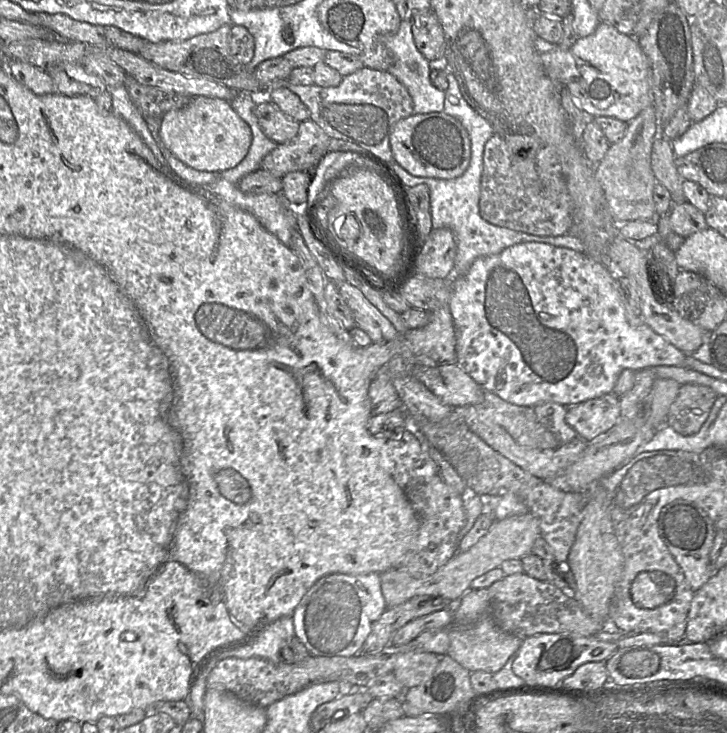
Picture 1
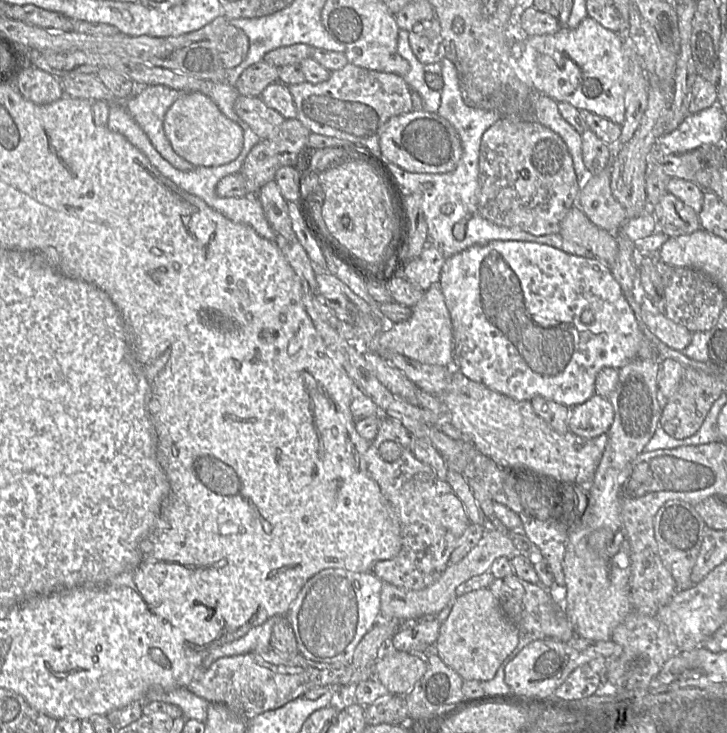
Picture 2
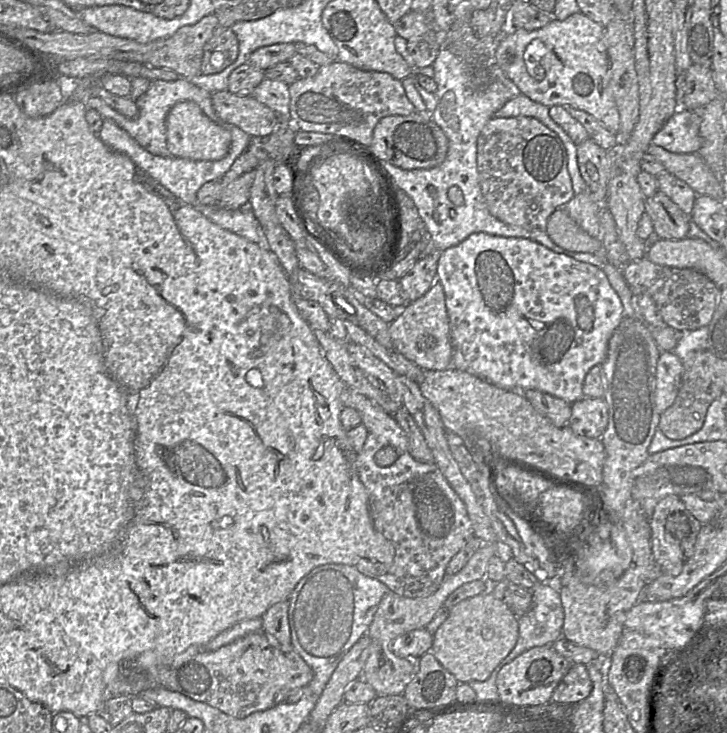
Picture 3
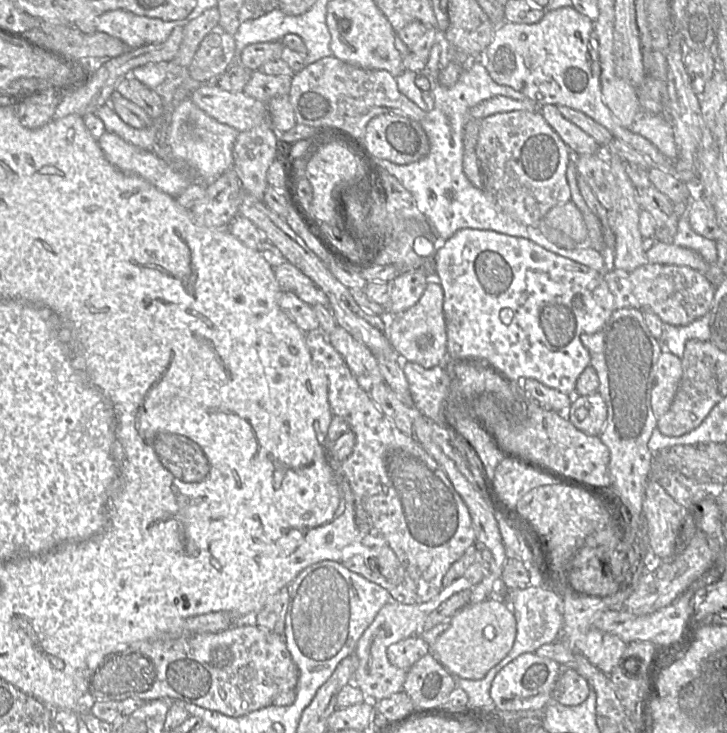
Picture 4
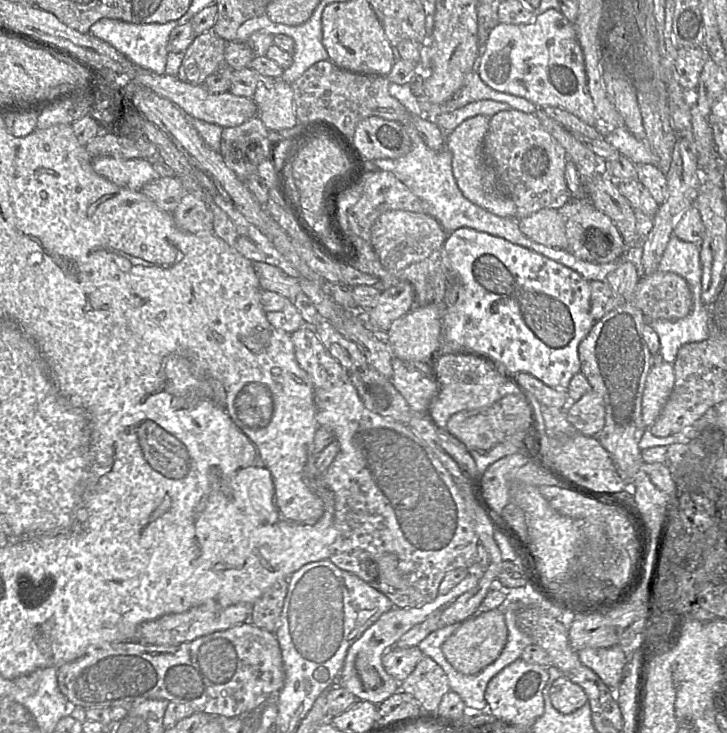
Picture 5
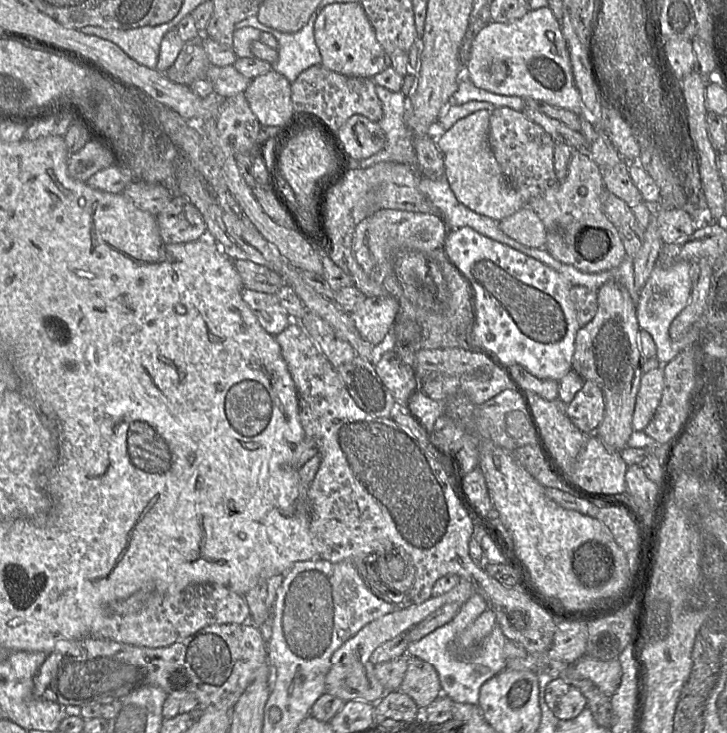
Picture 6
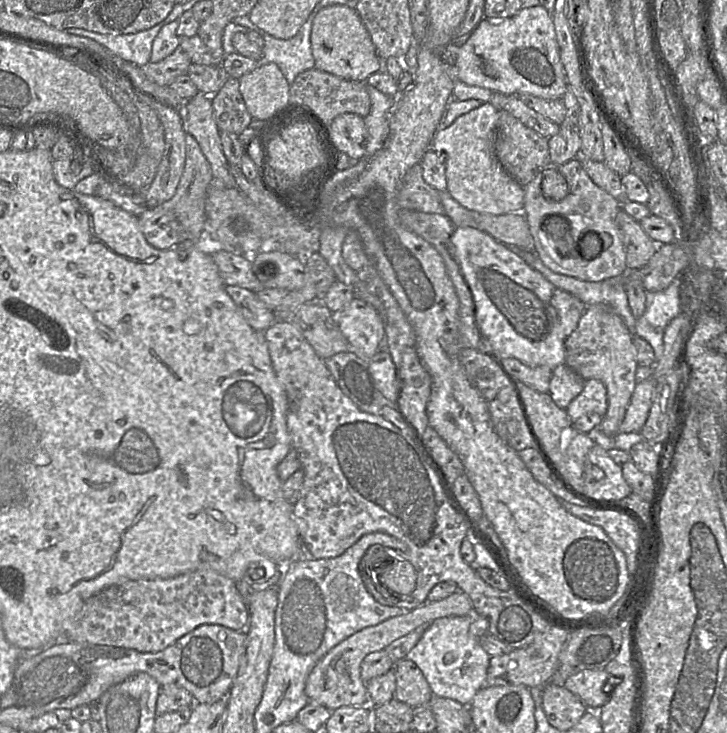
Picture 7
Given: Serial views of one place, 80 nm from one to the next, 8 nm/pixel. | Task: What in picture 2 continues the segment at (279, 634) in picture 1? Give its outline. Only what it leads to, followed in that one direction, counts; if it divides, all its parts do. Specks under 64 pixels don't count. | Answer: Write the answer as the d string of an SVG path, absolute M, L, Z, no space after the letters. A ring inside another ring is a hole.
M272 616L261 625L251 628L241 638L211 649L202 661L202 667L208 668L221 657L268 650L271 648L270 640L273 626L279 617L281 616Z

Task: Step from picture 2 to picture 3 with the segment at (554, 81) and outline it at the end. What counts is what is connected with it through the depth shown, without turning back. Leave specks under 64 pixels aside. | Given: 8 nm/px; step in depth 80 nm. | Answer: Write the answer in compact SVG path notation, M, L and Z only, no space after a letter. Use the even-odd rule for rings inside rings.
M577 12L570 15L564 20L557 20L557 19L552 20L546 26L540 29L527 31L524 29L517 28L512 33L502 37L495 51L494 64L496 65L497 68L499 68L502 71L502 73L509 80L511 80L517 86L521 94L525 95L529 99L538 102L540 104L543 104L544 106L547 107L558 105L558 106L563 106L565 108L573 108L573 109L579 109L585 111L588 114L592 115L599 123L601 123L608 130L620 135L620 131L619 131L620 117L610 87L611 67L610 67L610 60L608 58L608 54L605 50L603 36L604 36L604 27L602 25L592 21L583 13Z

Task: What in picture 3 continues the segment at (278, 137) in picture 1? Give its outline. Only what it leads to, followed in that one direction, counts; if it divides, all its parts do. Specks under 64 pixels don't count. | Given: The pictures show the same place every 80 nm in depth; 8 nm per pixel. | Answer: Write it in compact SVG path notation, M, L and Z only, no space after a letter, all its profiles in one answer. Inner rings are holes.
M228 90L212 93L212 106L224 122L237 126L251 137L270 135L281 123L281 117L251 95Z

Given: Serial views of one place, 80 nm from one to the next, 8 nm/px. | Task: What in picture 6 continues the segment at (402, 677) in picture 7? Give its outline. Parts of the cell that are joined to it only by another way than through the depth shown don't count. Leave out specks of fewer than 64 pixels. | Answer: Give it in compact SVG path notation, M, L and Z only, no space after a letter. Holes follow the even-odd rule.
M417 657L408 659L408 667L398 690L411 697L418 708L426 708L442 694L435 668Z

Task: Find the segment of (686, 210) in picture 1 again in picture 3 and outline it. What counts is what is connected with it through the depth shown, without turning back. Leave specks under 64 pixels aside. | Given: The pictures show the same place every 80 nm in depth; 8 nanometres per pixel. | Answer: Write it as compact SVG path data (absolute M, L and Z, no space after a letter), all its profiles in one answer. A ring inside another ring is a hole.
M662 192L645 200L645 212L653 222L654 231L661 239L687 237L692 218Z

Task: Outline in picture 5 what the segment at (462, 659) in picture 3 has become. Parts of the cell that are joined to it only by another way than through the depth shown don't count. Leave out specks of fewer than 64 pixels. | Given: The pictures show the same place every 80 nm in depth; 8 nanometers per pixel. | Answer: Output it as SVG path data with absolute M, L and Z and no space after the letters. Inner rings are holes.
M502 608L492 609L472 616L461 622L459 628L442 644L442 651L447 661L455 670L465 675L475 675L494 662L502 652L507 642L508 630Z

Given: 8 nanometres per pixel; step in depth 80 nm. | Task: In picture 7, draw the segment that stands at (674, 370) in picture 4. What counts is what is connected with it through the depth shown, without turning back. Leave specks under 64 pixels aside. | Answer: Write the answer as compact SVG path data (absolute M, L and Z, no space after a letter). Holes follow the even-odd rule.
M653 375L636 384L619 433L640 432L648 418L656 385L657 379Z

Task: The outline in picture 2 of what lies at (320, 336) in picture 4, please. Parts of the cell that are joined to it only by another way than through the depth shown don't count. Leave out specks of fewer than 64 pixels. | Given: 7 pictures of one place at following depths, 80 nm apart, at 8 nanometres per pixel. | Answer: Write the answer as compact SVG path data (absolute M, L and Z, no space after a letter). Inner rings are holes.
M382 416L377 435L366 452L368 473L396 512L402 537L400 552L392 559L376 562L371 572L383 582L420 590L434 583L445 571L451 553L470 522L462 501L448 482L413 455L411 437L412 434L401 422ZM382 443L395 443L400 448L400 456L393 462L384 461L379 454Z

